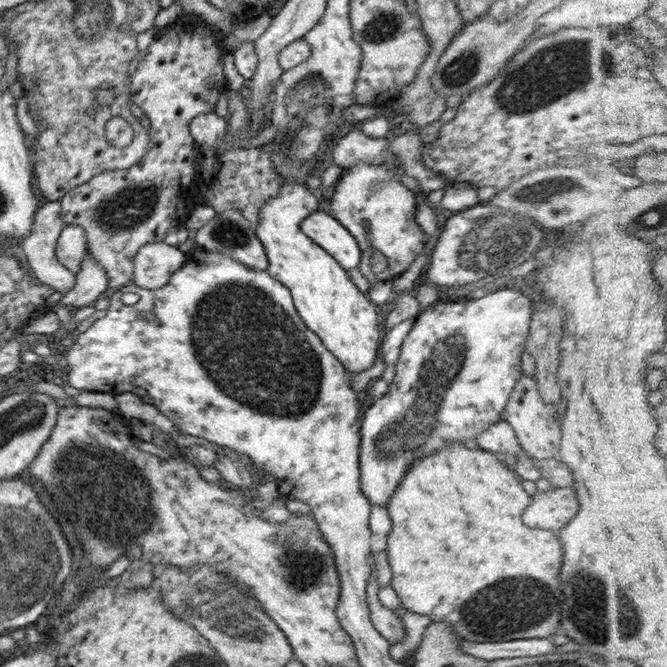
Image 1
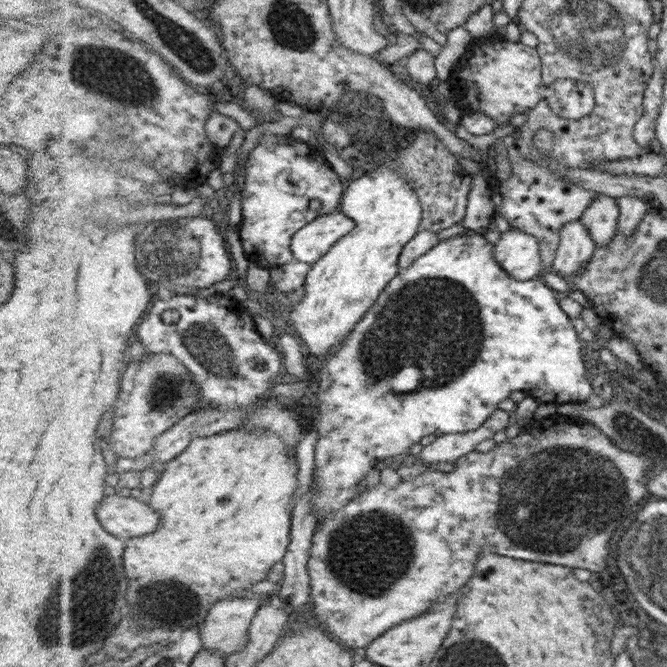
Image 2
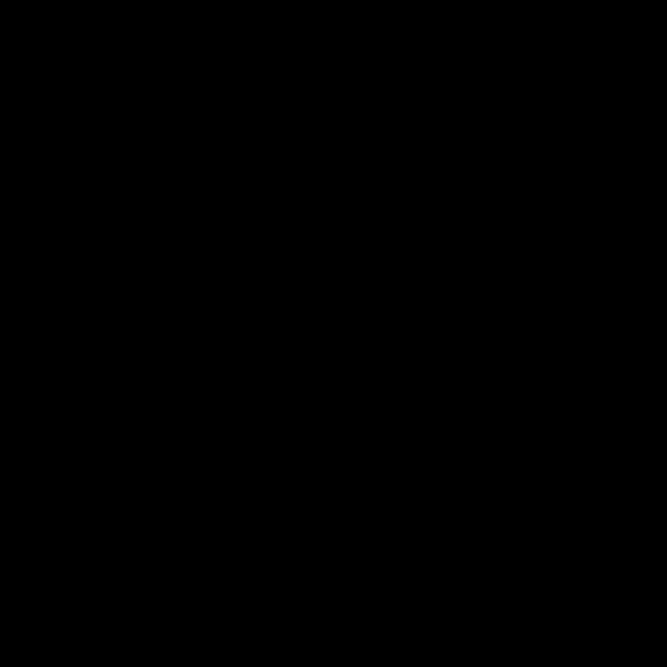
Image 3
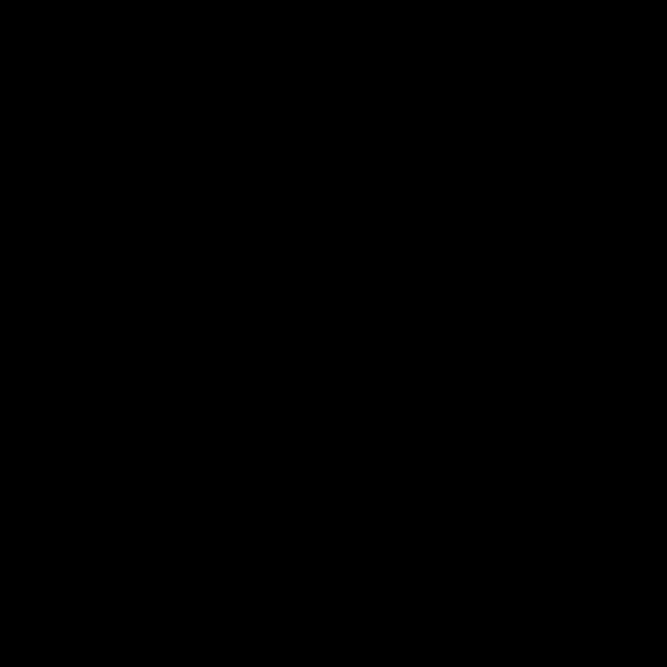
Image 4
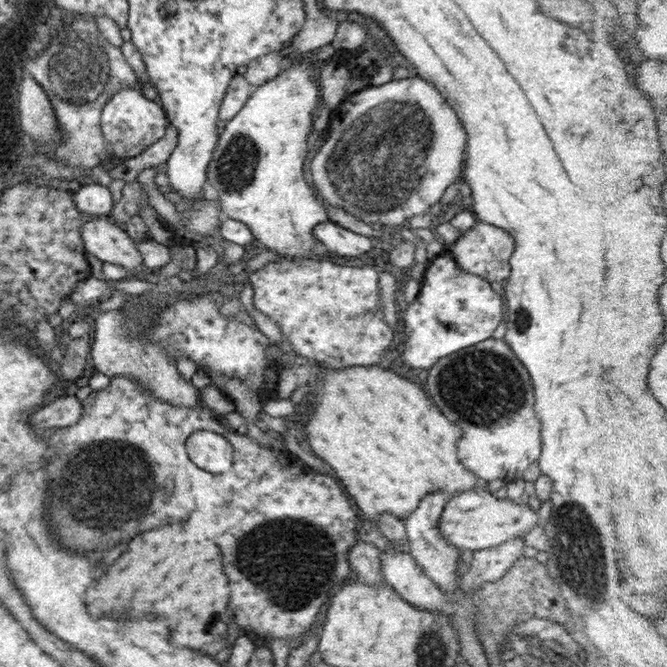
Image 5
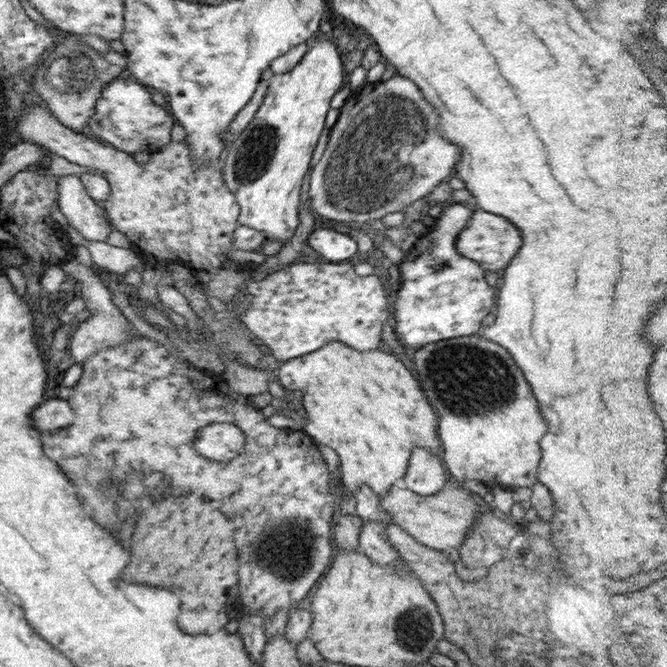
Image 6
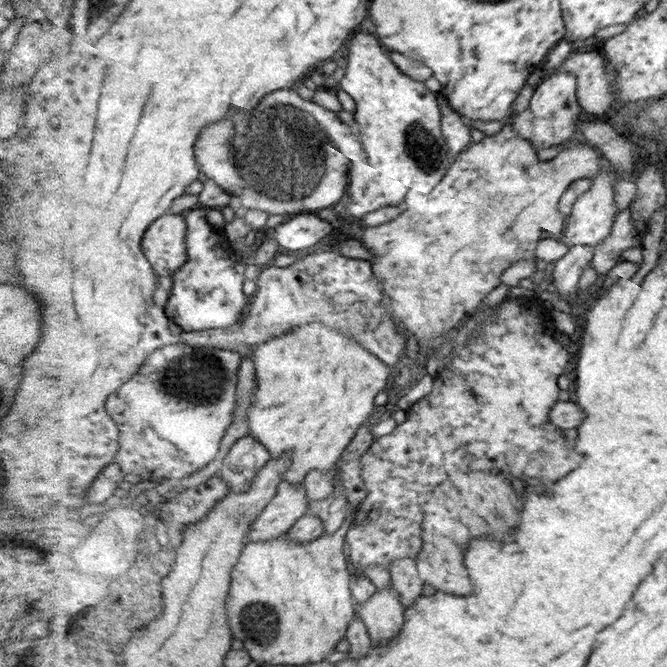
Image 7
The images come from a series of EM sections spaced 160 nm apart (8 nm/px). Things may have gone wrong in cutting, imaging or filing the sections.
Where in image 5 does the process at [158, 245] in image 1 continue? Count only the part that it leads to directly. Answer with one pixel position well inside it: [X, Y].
[100, 237]

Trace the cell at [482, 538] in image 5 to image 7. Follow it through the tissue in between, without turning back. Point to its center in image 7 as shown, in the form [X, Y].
[288, 505]

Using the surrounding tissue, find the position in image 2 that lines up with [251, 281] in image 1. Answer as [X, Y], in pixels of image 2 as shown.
[413, 280]

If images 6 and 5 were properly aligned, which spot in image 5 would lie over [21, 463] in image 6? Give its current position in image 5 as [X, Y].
[41, 456]

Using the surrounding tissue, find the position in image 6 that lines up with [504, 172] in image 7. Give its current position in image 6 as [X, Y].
[168, 168]

